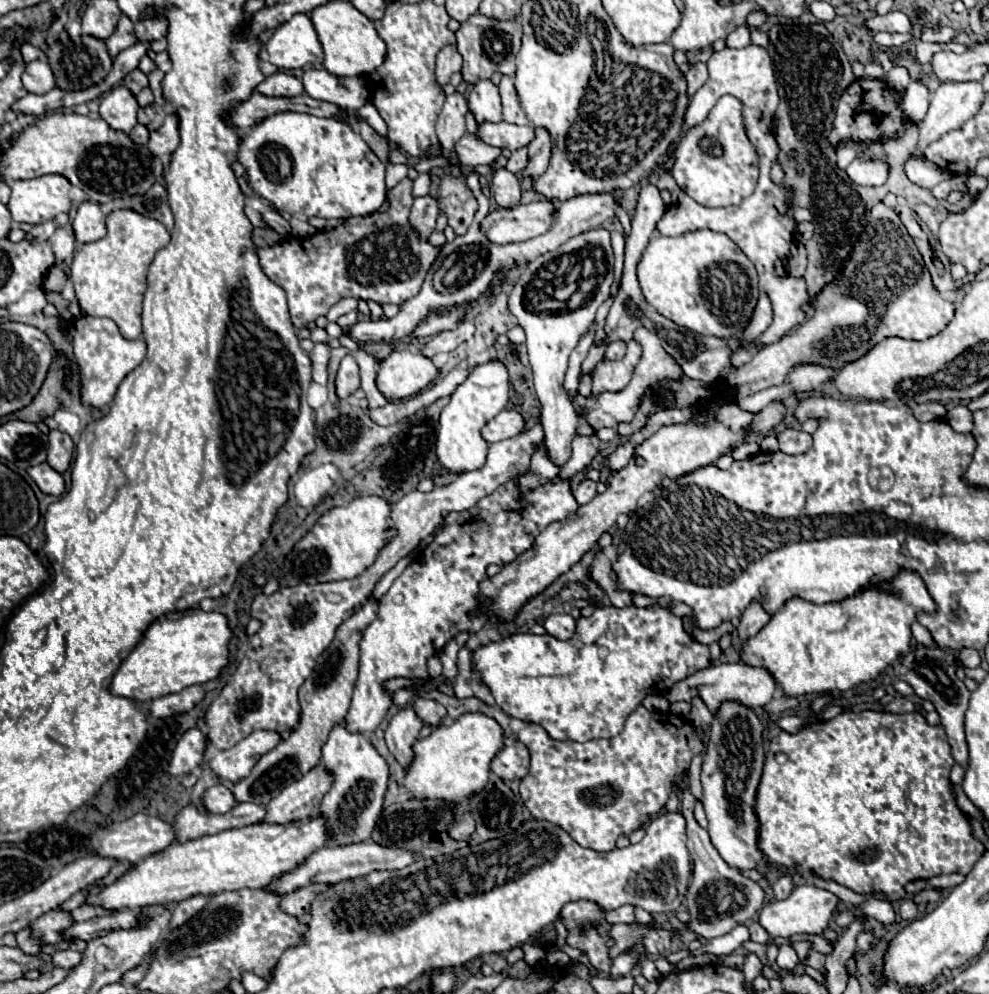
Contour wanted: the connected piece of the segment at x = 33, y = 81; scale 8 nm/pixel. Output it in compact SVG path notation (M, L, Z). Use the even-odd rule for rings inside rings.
M33 60L23 72L23 86L31 94L45 94L55 88L53 72L45 60Z

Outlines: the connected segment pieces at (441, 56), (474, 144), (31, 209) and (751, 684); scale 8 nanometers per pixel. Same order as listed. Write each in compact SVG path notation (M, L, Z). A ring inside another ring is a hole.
M447 44L437 54L437 80L439 84L447 84L453 72L461 70L461 54L457 44Z
M465 134L461 140L455 144L455 154L457 160L465 166L477 166L477 164L491 164L501 156L499 148L493 148L489 144L481 144L475 134Z
M47 174L31 180L13 180L11 200L7 204L15 222L41 224L61 212L69 212L69 180L59 174Z
M737 662L737 664L715 664L709 666L705 670L695 672L693 676L677 682L669 692L667 692L667 700L669 702L691 702L691 698L701 696L703 702L709 706L709 710L713 712L713 708L717 708L717 704L721 704L721 700L741 700L741 704L749 704L749 708L757 710L761 706L765 706L773 694L777 692L777 682L771 676L771 672L767 668L759 668L759 666L749 666L745 662Z

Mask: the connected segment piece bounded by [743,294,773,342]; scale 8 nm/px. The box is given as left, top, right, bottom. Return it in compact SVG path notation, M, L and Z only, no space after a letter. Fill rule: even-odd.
M761 294L759 304L753 312L753 320L751 320L749 328L745 328L745 332L743 332L743 340L751 342L751 340L759 338L765 332L765 328L771 324L771 320L773 320L773 306L769 302L769 296Z

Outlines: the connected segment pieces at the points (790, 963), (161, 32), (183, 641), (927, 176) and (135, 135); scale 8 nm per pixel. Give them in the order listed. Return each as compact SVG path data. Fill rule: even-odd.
M783 944L779 948L779 956L777 956L777 964L781 968L787 968L787 970L793 970L797 964L799 964L799 956L795 954L795 950L789 946L789 944Z
M151 16L145 20L135 22L135 34L137 40L159 40L167 34L167 20L163 16Z
M189 608L183 612L163 614L147 626L141 642L121 662L109 690L111 694L131 698L133 702L147 702L213 680L227 664L229 638L231 630L225 616L219 612Z
M921 158L921 160L907 160L905 162L905 173L909 180L923 188L931 189L939 182L951 178L945 170L937 168L937 164Z
M137 124L137 126L129 132L129 138L131 138L135 144L145 146L147 140L149 140L149 130L147 130L143 124Z

